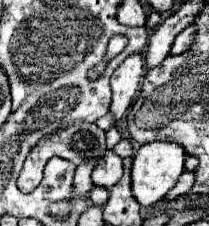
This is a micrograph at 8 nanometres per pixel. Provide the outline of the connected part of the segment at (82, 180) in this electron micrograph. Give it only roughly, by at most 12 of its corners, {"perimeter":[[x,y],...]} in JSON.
{"perimeter":[[103,155],[85,161],[75,171],[75,193],[93,189],[91,171]]}

